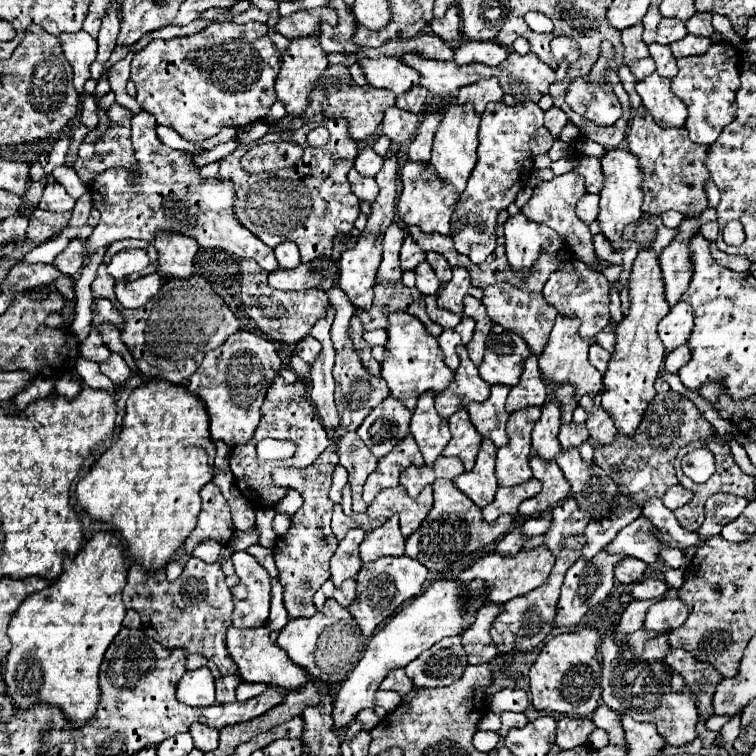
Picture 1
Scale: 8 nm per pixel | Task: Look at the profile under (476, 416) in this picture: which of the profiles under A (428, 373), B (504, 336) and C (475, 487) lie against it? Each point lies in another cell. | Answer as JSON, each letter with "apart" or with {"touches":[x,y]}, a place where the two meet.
{"A":"apart","B":{"touches":[501,383]},"C":{"touches":[491,441]}}

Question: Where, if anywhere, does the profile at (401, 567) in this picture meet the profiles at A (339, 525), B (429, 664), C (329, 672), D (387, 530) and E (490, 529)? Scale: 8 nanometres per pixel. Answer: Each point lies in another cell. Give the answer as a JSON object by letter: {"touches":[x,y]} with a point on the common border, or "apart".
{"A":"apart","B":"apart","C":{"touches":[356,623]},"D":{"touches":[383,556]},"E":{"touches":[418,561]}}

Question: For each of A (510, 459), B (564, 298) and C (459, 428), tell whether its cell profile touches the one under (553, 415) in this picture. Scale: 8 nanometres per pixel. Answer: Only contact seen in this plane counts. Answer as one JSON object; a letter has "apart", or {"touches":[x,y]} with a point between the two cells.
{"A":{"touches":[532,429]},"B":"apart","C":"apart"}

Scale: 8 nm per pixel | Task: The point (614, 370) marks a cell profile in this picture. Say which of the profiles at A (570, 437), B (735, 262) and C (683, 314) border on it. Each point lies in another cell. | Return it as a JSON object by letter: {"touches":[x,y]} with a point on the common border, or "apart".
{"A":"apart","B":"apart","C":{"touches":[657,332]}}

